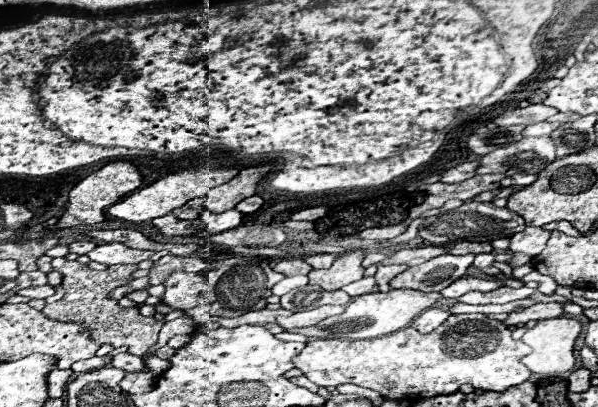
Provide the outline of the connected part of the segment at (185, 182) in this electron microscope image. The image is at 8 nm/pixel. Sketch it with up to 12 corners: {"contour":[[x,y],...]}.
{"contour":[[237,168],[181,170],[135,190],[107,214],[151,222],[237,176]]}

